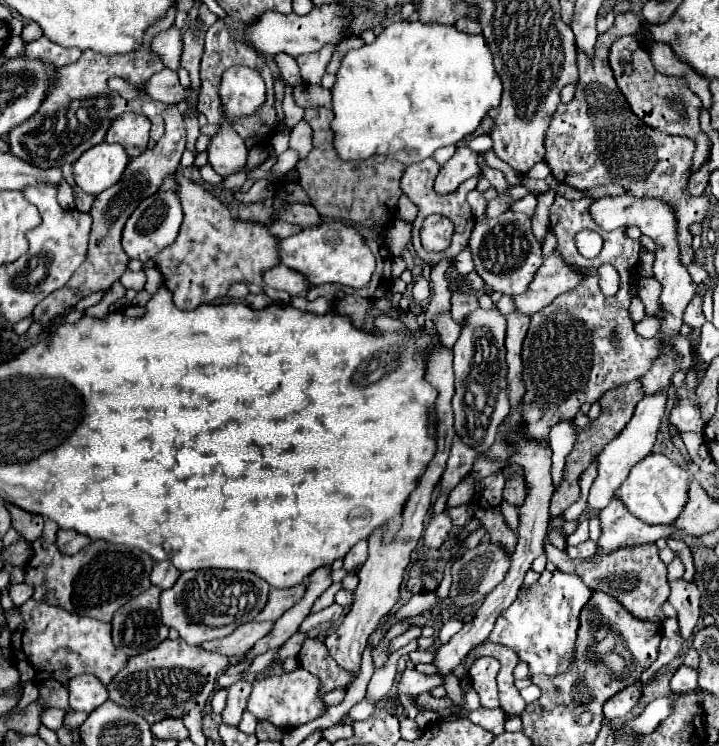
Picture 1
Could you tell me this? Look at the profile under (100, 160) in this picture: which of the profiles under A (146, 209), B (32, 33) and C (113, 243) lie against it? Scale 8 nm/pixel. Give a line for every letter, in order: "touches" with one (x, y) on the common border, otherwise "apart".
A: apart
B: apart
C: touches (116, 182)

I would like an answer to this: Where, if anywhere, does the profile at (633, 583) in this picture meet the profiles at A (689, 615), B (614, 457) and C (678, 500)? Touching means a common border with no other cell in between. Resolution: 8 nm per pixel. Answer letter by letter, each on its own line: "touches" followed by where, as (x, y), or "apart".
A: touches (669, 589)
B: apart
C: apart

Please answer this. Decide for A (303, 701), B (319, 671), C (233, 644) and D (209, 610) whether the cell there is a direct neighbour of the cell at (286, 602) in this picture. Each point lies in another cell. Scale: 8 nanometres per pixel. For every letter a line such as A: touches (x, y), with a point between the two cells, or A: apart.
A: apart
B: apart
C: touches (263, 621)
D: touches (265, 605)

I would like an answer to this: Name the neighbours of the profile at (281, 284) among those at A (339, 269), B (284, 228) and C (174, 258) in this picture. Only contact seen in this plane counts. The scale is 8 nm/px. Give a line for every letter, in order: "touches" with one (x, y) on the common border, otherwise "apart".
A: touches (297, 272)
B: apart
C: touches (270, 286)

